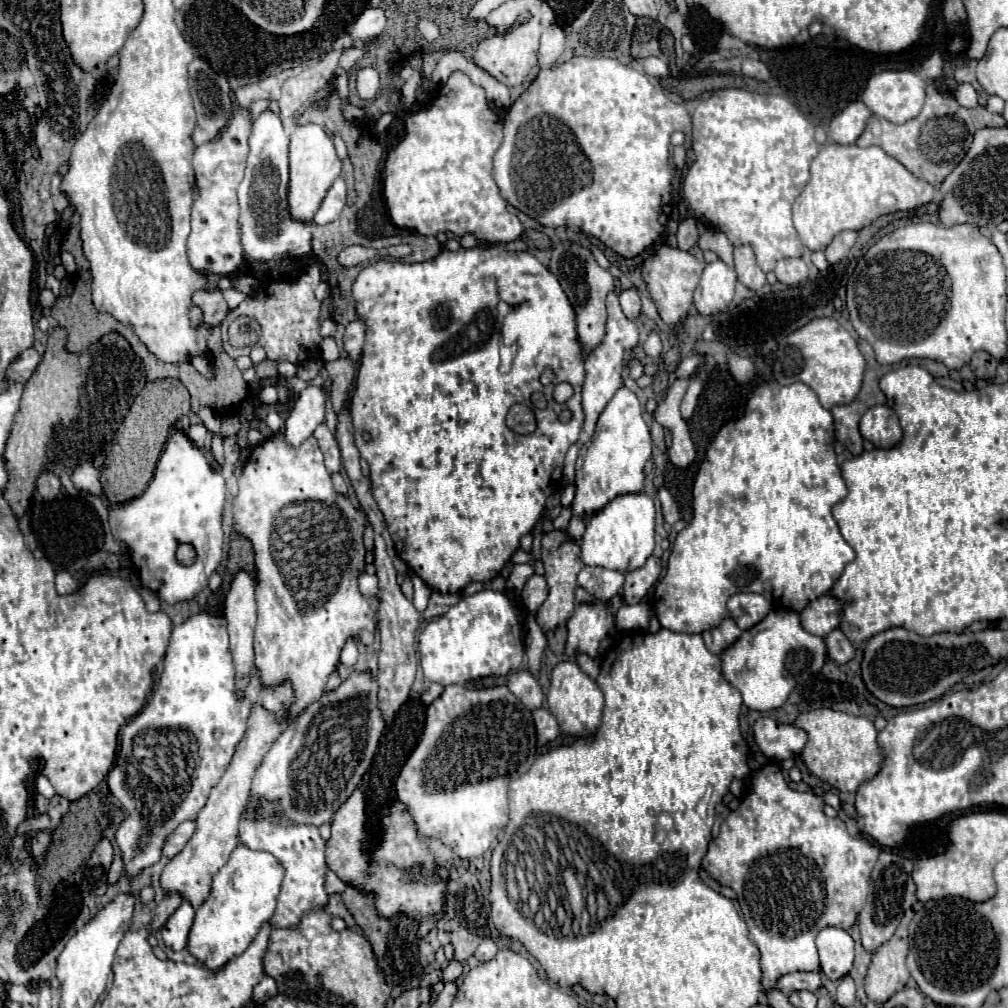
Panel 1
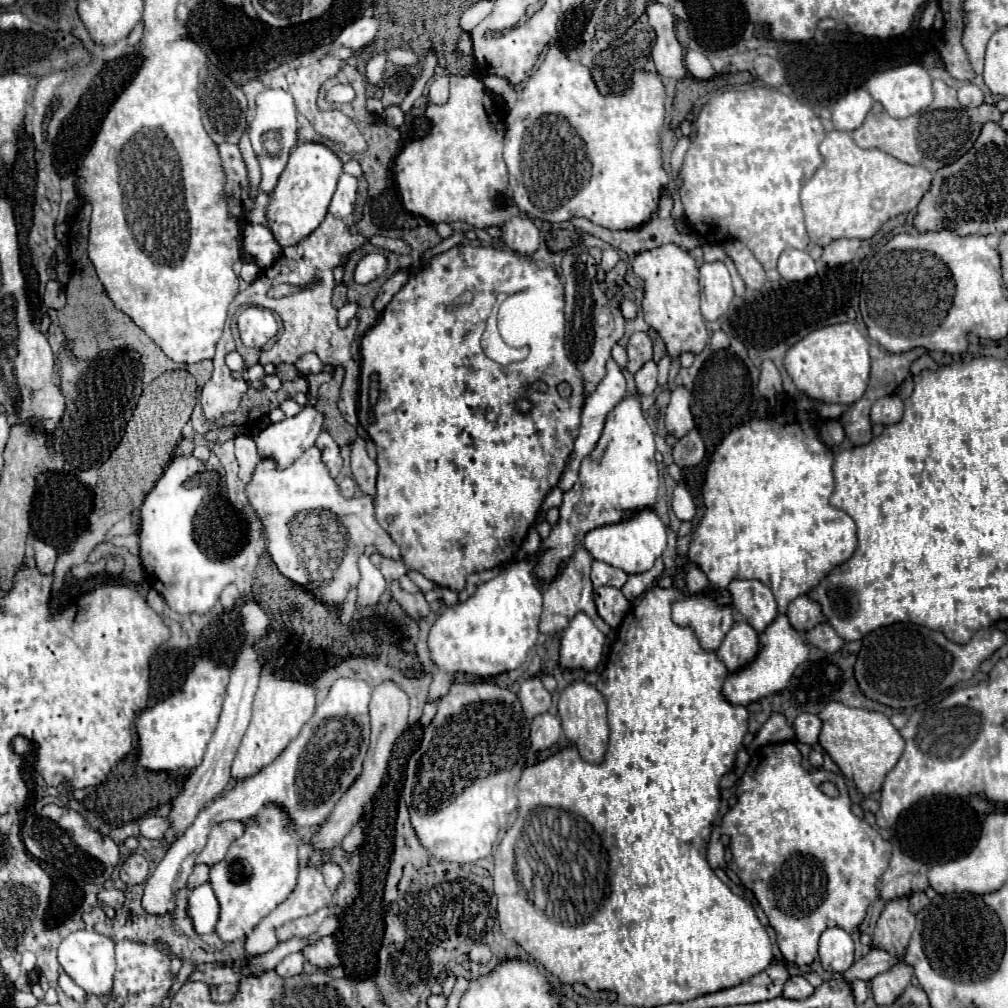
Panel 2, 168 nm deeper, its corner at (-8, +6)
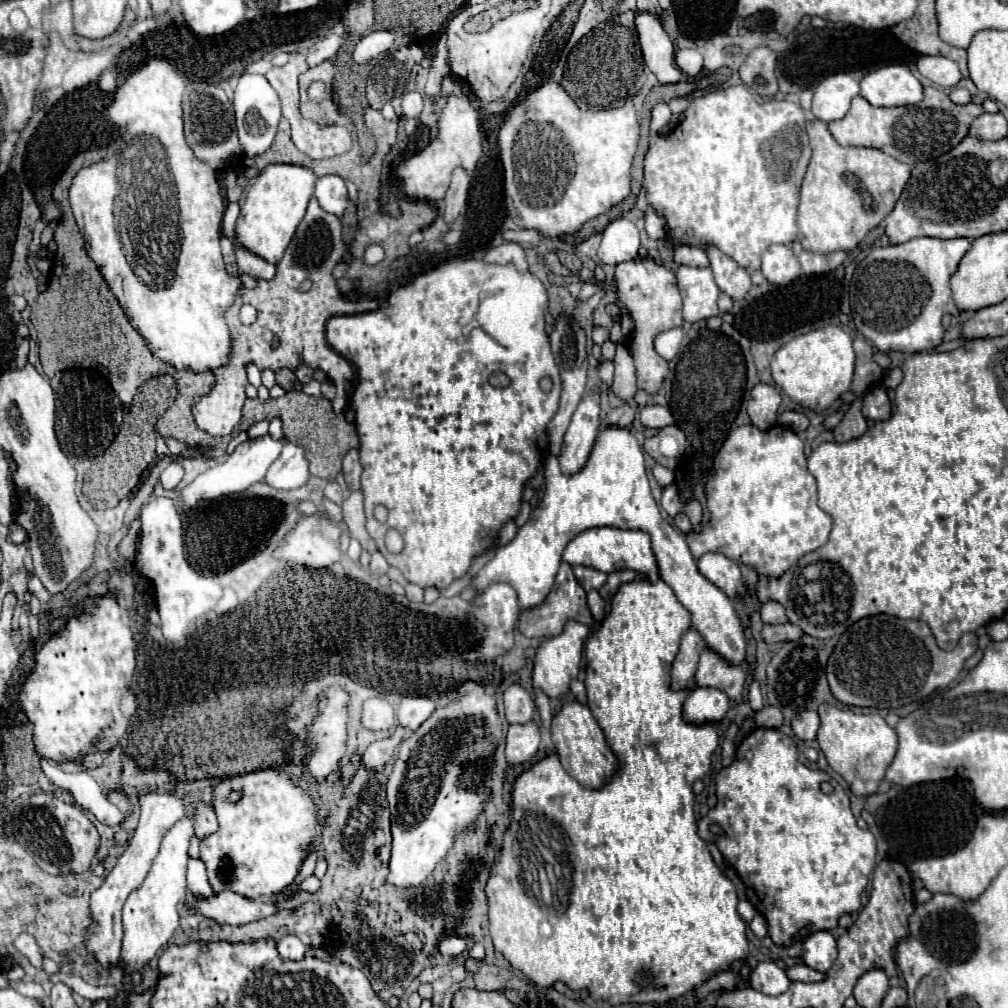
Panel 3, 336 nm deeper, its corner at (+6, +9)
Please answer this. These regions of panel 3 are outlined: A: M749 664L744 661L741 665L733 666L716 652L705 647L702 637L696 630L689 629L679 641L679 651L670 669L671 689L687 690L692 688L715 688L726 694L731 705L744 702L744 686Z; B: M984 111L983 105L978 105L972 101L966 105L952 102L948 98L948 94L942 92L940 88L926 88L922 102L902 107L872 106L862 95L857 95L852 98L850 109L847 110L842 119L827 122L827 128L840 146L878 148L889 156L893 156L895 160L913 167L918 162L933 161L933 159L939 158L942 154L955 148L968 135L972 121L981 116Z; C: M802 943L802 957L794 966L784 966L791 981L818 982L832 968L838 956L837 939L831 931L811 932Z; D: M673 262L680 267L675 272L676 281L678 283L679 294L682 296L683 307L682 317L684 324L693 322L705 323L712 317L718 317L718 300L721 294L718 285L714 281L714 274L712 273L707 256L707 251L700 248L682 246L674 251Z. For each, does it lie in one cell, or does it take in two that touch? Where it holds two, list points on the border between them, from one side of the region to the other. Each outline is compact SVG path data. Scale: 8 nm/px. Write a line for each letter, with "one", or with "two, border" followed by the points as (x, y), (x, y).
A: two, border (704, 646), (698, 656), (693, 674), (693, 687)
B: one
C: two, border (799, 961), (802, 961), (812, 969), (824, 973)
D: two, border (679, 265), (694, 266), (708, 267)

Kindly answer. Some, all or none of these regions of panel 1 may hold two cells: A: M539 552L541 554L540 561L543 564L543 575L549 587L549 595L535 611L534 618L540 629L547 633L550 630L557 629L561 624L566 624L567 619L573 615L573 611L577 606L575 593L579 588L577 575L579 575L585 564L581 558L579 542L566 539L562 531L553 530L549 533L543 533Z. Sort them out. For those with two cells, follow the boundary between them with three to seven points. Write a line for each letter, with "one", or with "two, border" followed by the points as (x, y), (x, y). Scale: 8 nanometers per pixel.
A: one

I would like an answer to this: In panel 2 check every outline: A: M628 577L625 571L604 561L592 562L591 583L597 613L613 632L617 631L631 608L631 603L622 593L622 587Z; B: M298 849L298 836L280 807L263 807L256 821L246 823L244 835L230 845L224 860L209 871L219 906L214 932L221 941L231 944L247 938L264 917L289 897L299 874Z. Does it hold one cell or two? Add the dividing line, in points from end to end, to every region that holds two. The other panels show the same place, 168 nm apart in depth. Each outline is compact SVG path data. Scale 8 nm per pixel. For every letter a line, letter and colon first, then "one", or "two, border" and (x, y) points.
A: two, border (593, 588), (608, 585), (621, 590)
B: one

